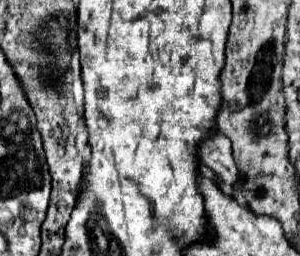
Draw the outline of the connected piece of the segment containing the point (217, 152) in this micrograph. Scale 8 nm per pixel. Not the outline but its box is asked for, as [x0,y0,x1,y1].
[199,131,239,185]

